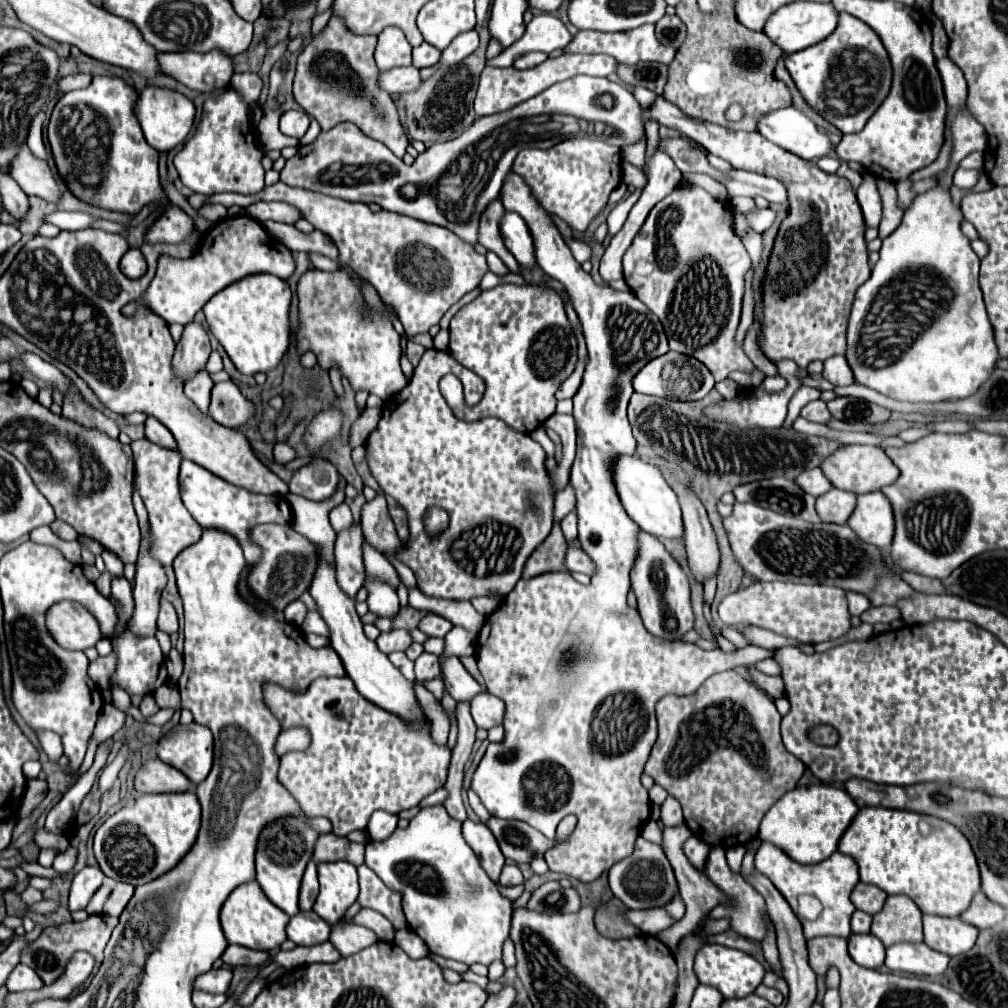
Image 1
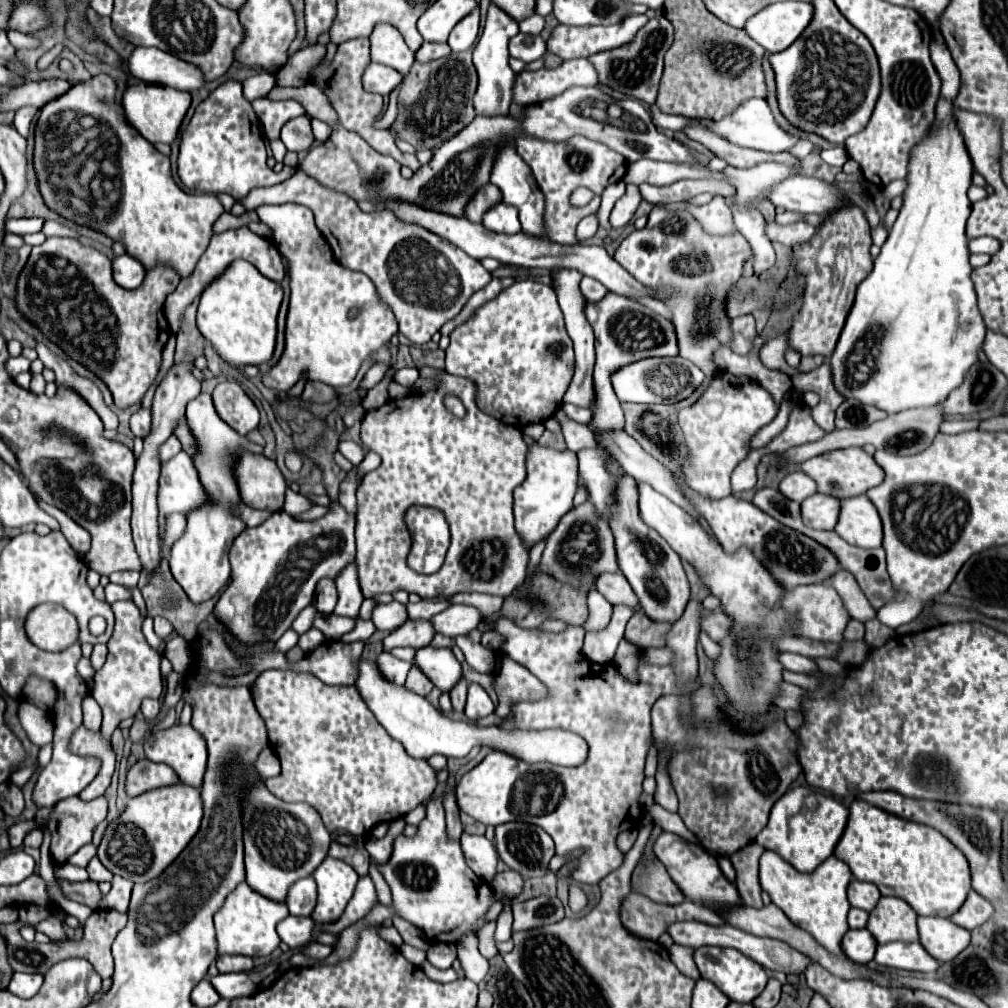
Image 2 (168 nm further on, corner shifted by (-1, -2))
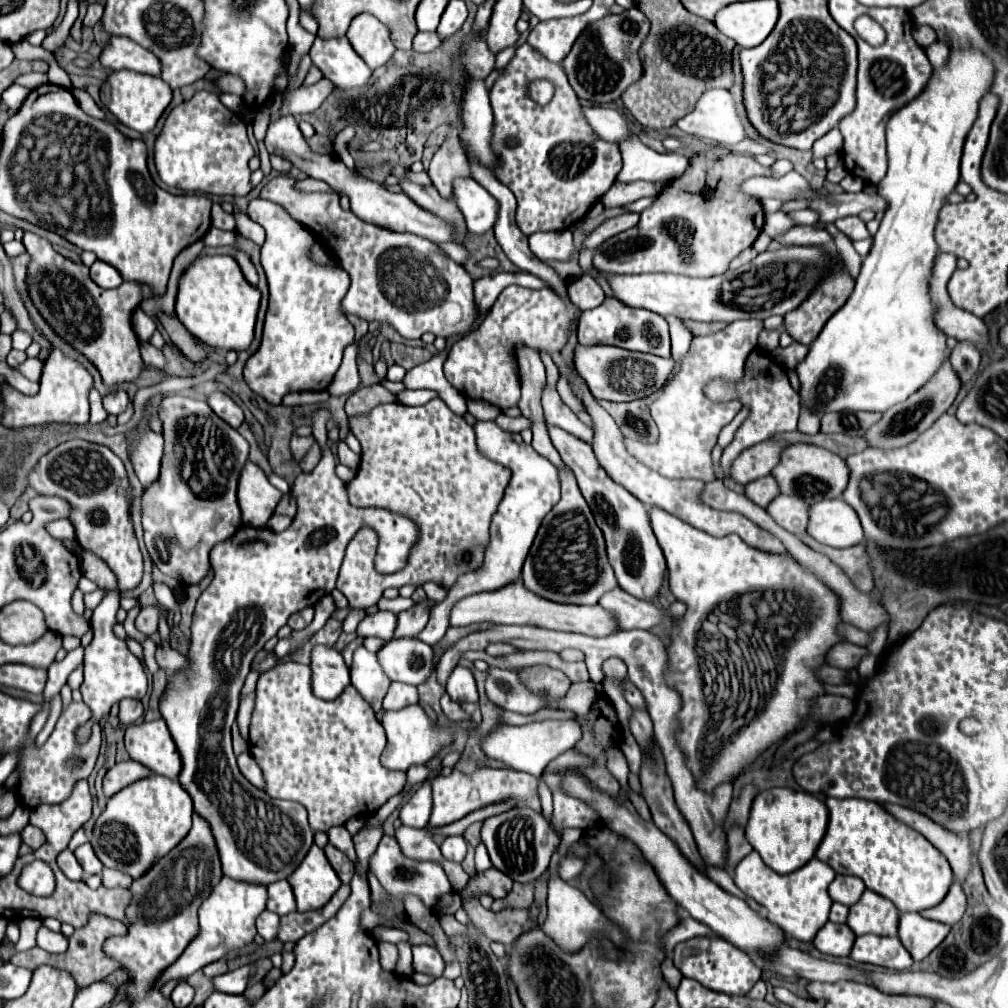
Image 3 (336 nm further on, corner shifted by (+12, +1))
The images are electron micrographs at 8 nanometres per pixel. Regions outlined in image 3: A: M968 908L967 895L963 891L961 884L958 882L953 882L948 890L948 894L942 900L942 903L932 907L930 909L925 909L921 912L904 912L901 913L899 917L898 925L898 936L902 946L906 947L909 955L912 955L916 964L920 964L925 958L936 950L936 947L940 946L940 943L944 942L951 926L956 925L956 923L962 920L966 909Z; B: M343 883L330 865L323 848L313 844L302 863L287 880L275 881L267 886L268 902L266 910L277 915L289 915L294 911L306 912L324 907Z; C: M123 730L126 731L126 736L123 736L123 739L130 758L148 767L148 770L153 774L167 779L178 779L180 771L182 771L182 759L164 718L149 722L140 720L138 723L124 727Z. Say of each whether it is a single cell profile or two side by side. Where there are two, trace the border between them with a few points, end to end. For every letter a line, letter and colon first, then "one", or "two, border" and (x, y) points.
A: two, border (919, 914), (935, 920), (950, 926)
B: two, border (287, 880), (293, 891), (297, 909)
C: one

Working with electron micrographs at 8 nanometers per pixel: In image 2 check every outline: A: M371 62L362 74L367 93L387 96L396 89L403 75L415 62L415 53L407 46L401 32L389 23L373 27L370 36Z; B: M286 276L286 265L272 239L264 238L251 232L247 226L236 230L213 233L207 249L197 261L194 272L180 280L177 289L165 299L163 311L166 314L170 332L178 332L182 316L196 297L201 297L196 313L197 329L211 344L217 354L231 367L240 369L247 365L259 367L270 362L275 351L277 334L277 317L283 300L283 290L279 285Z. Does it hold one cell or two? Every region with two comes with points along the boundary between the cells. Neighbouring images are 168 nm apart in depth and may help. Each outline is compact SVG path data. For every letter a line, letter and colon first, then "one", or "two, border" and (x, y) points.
A: two, border (371, 62), (393, 67), (402, 75)
B: two, border (278, 283), (263, 275), (248, 261), (233, 260), (202, 290), (200, 295)

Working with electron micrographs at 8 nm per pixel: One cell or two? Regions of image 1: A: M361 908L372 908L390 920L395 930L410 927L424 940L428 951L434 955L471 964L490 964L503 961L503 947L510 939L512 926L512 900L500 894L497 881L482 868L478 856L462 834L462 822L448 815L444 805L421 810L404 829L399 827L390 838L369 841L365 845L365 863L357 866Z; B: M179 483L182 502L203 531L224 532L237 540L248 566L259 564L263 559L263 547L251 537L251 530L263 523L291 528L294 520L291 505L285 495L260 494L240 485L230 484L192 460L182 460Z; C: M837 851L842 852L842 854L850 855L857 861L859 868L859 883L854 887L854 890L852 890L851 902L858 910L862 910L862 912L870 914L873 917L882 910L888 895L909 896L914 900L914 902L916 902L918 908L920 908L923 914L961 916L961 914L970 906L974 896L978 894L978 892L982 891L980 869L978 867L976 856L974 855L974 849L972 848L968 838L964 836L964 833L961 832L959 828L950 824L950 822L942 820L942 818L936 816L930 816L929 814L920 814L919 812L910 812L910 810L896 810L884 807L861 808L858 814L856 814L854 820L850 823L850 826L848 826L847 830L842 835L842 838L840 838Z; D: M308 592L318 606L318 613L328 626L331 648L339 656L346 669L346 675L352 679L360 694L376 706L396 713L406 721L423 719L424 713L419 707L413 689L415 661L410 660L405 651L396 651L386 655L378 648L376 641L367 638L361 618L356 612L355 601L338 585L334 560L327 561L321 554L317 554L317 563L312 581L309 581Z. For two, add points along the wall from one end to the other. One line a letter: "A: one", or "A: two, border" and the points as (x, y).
A: two, border (365, 862), (389, 889), (401, 896), (402, 910), (407, 926)
B: one
C: two, border (859, 882), (877, 885), (887, 895)
D: two, border (387, 654), (389, 661), (413, 683)

